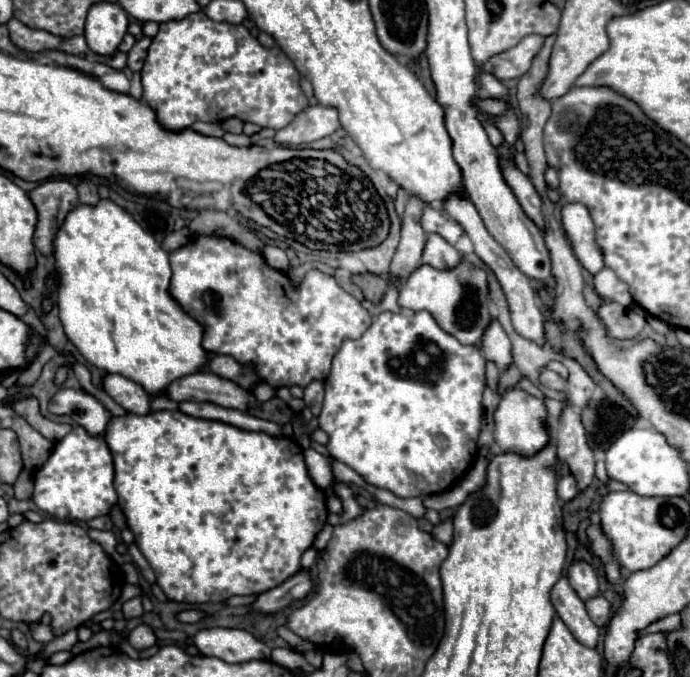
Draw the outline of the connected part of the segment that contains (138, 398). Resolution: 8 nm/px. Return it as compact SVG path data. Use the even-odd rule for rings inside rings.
M106 374L104 376L106 394L118 402L126 412L132 414L148 414L150 412L150 396L144 388L122 374Z

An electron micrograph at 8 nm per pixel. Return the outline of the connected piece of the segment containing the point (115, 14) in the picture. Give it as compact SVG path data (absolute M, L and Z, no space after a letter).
M94 4L86 20L86 42L94 54L114 56L128 28L128 16L120 4Z

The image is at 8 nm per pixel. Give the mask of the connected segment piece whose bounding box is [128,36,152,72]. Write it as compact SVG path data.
M142 38L142 40L138 40L136 44L134 44L134 48L128 52L128 68L132 70L132 72L138 72L138 70L142 70L142 64L144 64L144 60L146 60L146 52L148 52L148 46L152 44L152 38Z

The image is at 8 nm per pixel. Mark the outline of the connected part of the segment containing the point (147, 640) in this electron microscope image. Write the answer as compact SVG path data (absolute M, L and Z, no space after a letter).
M140 624L140 626L136 626L136 628L130 632L128 642L130 642L136 650L144 650L144 648L150 648L150 646L156 644L156 636L154 636L154 632L152 632L150 626Z

